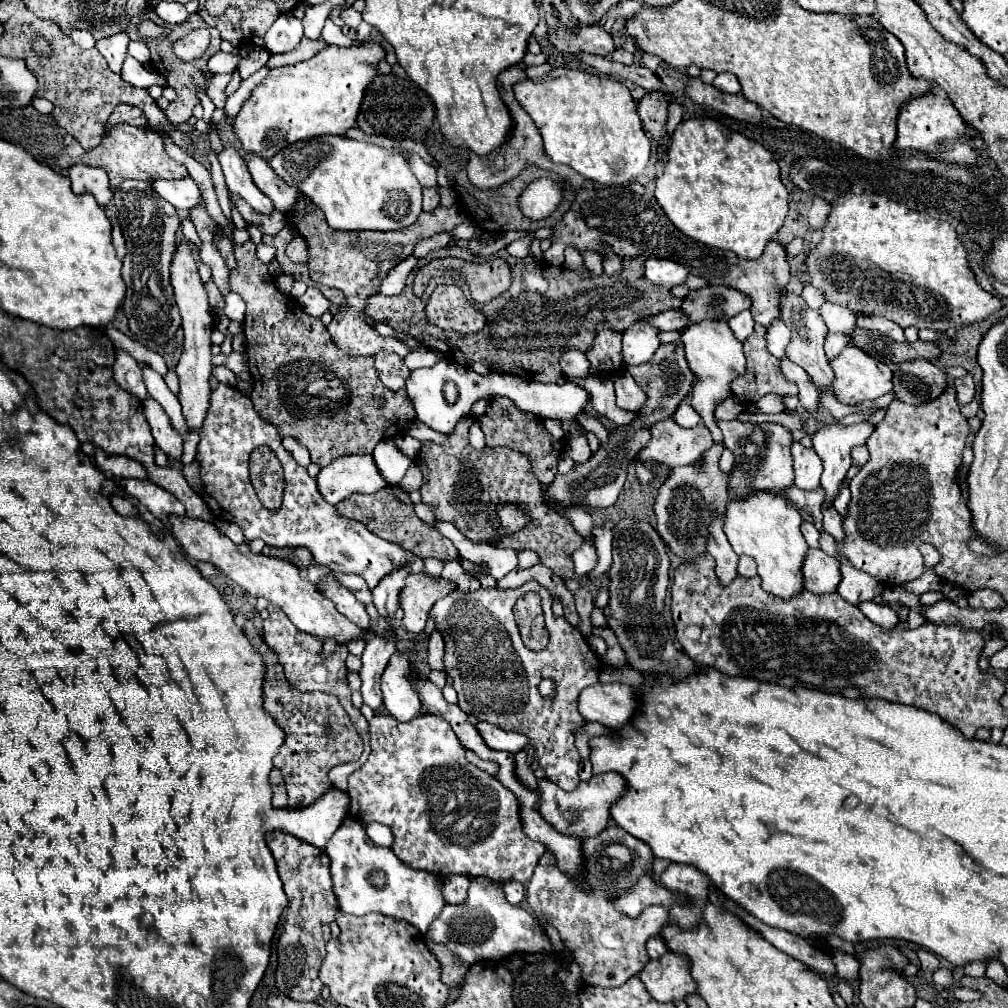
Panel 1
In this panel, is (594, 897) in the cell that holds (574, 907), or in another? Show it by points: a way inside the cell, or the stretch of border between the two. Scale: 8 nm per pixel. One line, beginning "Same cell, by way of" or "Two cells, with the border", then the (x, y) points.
Same cell, by way of (583, 899)

